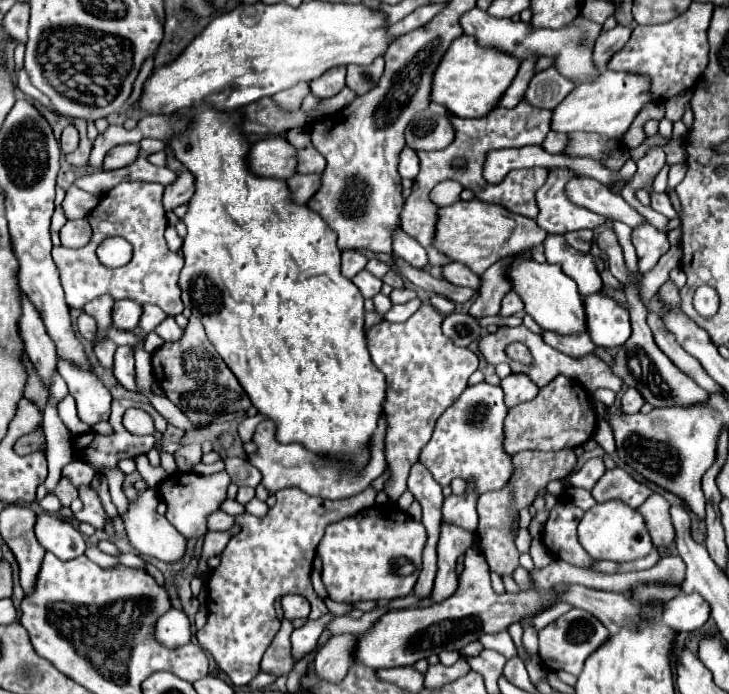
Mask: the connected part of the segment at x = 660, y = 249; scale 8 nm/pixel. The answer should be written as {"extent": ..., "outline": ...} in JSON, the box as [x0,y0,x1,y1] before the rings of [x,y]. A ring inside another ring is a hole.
{"extent":[631,225,669,273],"outline":[[[645,225],[645,227],[637,227],[631,233],[631,243],[635,245],[637,257],[639,257],[639,273],[647,273],[651,271],[659,257],[663,253],[669,251],[669,239],[667,239],[667,231],[659,231],[653,225]]]}

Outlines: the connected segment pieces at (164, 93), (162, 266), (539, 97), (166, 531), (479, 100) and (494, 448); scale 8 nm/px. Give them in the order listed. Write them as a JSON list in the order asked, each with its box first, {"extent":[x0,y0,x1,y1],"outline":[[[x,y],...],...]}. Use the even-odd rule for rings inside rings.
[{"extent":[139,1,395,115],"outline":[[[285,1],[273,5],[241,3],[233,11],[213,17],[203,33],[197,35],[171,65],[155,69],[145,83],[139,103],[149,115],[169,115],[179,109],[193,107],[205,99],[211,99],[221,109],[239,109],[263,97],[273,97],[275,93],[289,89],[299,81],[313,81],[331,67],[351,63],[371,65],[387,51],[393,41],[395,37],[389,35],[389,23],[385,21],[385,15],[365,5],[329,1],[309,1],[301,3],[299,7],[291,7]]]},{"extent":[53,181,183,317],"outline":[[[143,181],[119,183],[87,216],[92,228],[92,237],[85,247],[79,249],[53,247],[53,261],[59,269],[61,285],[65,289],[65,299],[69,307],[83,309],[83,305],[95,299],[97,295],[109,293],[113,295],[113,299],[129,297],[137,299],[139,303],[153,303],[171,317],[183,311],[181,289],[177,287],[183,257],[179,253],[169,251],[165,243],[163,233],[167,227],[167,217],[161,199],[163,199],[163,185],[159,183],[143,183]],[[115,235],[125,237],[133,245],[133,259],[125,267],[109,269],[99,263],[95,249],[103,239]]]},{"extent":[525,67,573,109],"outline":[[[549,67],[545,71],[539,71],[531,83],[529,89],[525,93],[525,99],[529,103],[533,103],[535,107],[543,107],[543,109],[555,109],[561,99],[565,99],[565,95],[569,95],[569,91],[573,91],[573,83],[563,77],[557,67]]]},{"extent":[121,489,185,563],"outline":[[[147,489],[147,491],[139,493],[133,501],[129,501],[127,511],[121,515],[121,519],[125,523],[131,545],[139,553],[145,553],[145,555],[157,557],[161,561],[173,563],[179,557],[183,557],[183,553],[185,553],[185,537],[181,537],[181,533],[167,521],[165,515],[157,513],[157,505],[159,505],[159,495],[153,489]]]},{"extent":[431,35,521,117],"outline":[[[461,35],[451,43],[433,75],[431,101],[443,105],[457,117],[485,117],[499,105],[499,99],[515,79],[519,65],[521,61],[517,57],[493,47],[481,47],[475,37]]]},{"extent":[421,383,513,493],"outline":[[[479,383],[467,387],[461,397],[437,419],[431,441],[421,451],[421,463],[431,471],[433,479],[445,487],[451,479],[475,477],[479,481],[479,493],[503,487],[513,471],[511,457],[503,451],[503,421],[507,407],[503,403],[501,387]]]}]

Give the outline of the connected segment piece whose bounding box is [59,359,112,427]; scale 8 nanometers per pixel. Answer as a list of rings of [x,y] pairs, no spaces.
[[[59,359],[59,373],[69,387],[69,393],[77,401],[79,419],[87,423],[89,427],[99,421],[107,421],[112,403],[110,392],[105,389],[105,385],[97,377],[75,371],[71,367],[73,367],[71,363],[65,363],[63,359]]]

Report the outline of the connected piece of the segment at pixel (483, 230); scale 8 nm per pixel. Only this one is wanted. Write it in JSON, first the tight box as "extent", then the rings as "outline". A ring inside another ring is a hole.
{"extent":[433,199,547,275],"outline":[[[479,199],[473,201],[457,201],[449,207],[439,209],[437,231],[433,239],[433,247],[449,257],[451,261],[467,265],[473,273],[483,275],[487,267],[497,263],[503,257],[511,257],[521,251],[529,251],[535,245],[541,245],[547,237],[547,231],[541,229],[535,219],[505,211],[505,207],[497,207],[493,203],[485,203]]]}

